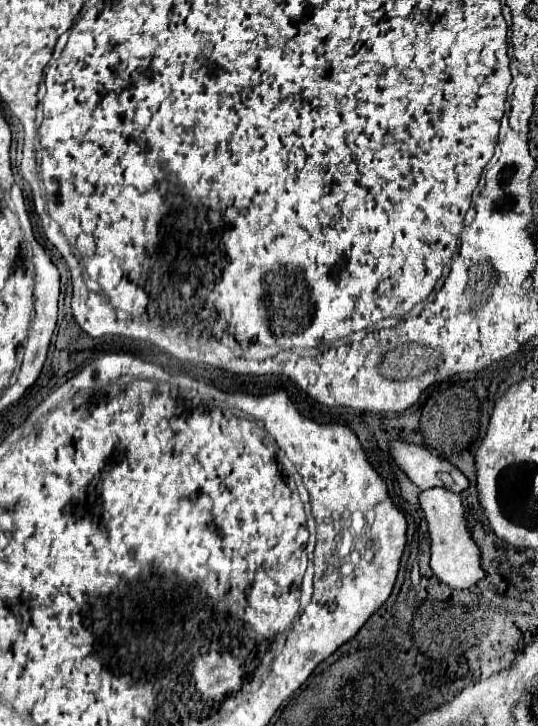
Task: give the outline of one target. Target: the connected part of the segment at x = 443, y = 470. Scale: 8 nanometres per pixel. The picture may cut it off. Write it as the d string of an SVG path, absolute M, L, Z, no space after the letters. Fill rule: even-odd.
M401 439L391 441L389 453L395 459L397 467L419 487L429 489L443 485L449 491L461 493L469 487L465 475L455 469L447 459L439 459L437 455L429 453L425 447L415 443L405 443Z

